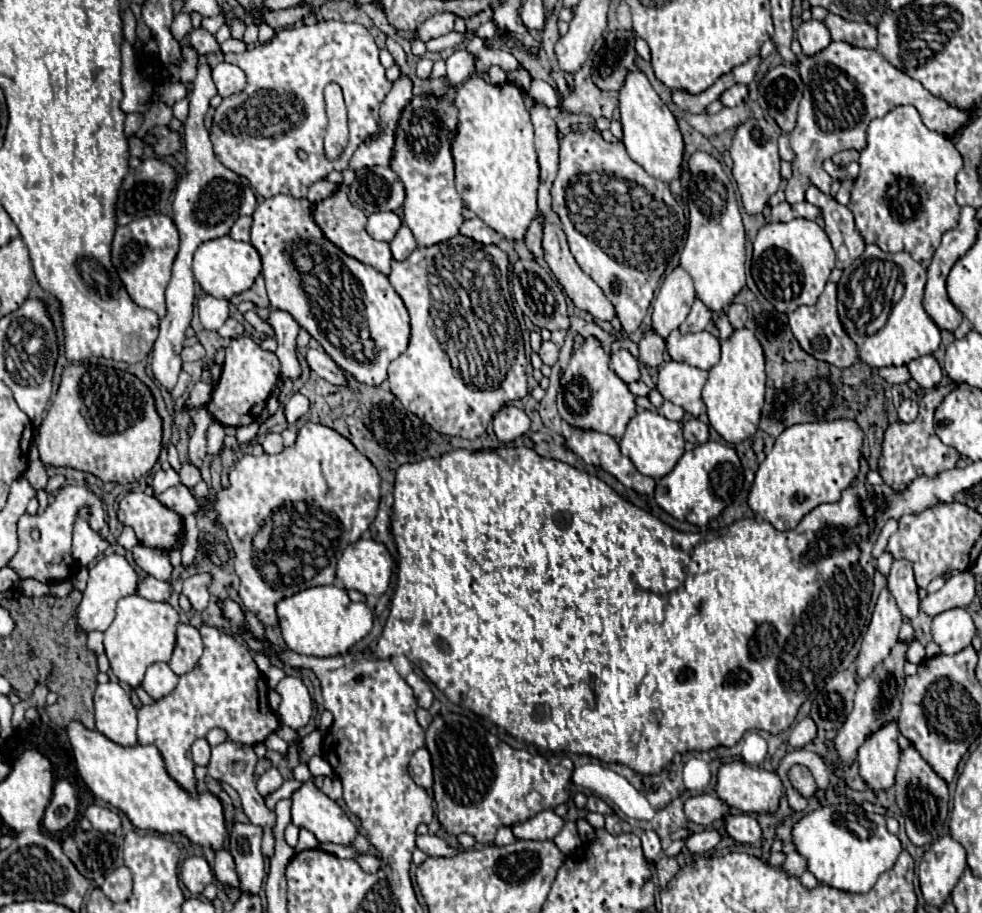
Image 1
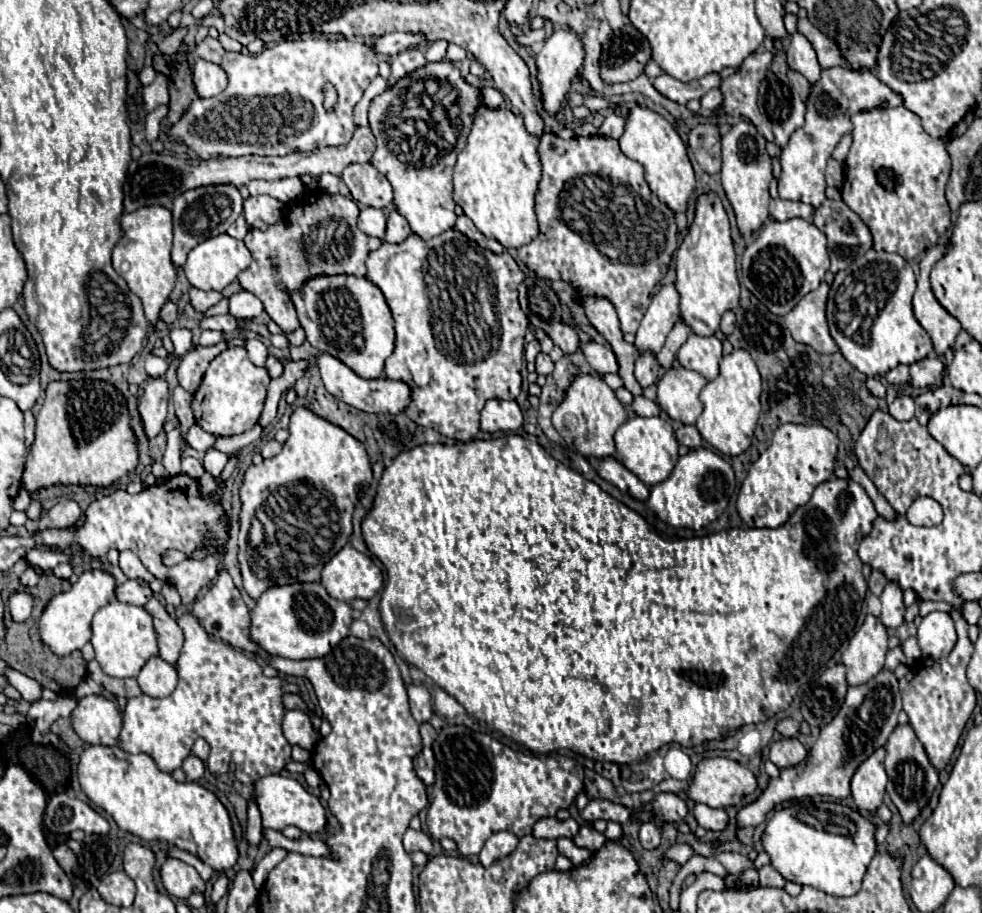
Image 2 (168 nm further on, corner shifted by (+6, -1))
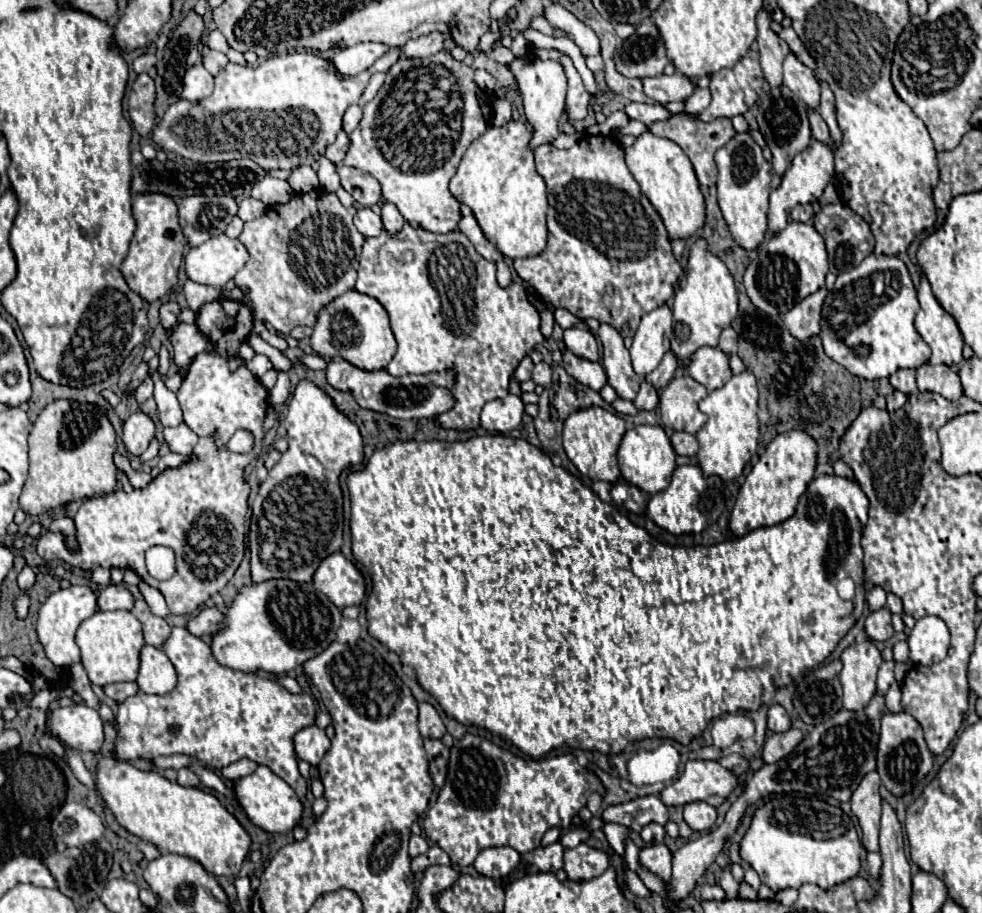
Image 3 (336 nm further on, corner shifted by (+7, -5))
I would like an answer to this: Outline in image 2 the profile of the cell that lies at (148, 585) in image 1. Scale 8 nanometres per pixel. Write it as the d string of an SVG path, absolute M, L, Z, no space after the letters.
M132 579L116 587L116 599L122 603L132 603L132 605L146 605L148 599L152 597L152 589L146 581L142 579Z

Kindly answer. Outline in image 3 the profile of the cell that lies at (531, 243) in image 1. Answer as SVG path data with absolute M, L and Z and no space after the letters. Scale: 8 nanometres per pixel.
M603 135L583 137L567 151L541 145L535 149L535 167L547 183L549 241L539 257L515 259L517 275L535 289L541 301L563 307L579 319L593 317L609 323L621 337L633 337L641 317L667 303L684 270L671 251L661 217L643 195L639 197L639 185L625 165L623 147L613 137Z

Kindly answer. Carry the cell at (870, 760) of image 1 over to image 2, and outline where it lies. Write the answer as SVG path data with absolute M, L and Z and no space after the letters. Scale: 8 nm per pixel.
M880 747L880 751L874 751L860 767L854 771L854 777L850 781L852 785L852 797L854 803L860 809L876 811L884 799L886 793L886 771L884 771L884 755L886 749Z

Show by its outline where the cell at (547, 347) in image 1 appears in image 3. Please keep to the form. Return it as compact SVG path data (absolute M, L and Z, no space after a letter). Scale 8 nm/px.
M537 363L535 369L533 369L533 377L531 377L537 385L543 385L547 387L547 383L551 383L551 367L547 363Z

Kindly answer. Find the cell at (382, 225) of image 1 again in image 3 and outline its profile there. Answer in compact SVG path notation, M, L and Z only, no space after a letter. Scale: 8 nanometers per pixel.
M363 207L357 211L355 215L355 227L359 229L361 235L365 237L377 237L383 231L383 223L381 223L381 215L375 213L369 207Z

